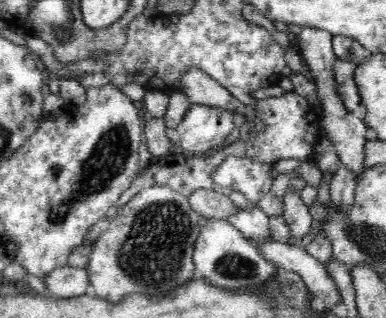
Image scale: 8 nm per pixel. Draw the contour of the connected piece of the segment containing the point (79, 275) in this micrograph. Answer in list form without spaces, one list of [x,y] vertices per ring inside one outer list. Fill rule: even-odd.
[[[62,266],[50,272],[46,278],[46,288],[50,296],[56,298],[80,298],[86,296],[86,288],[92,284],[90,282],[90,272],[74,266]]]

